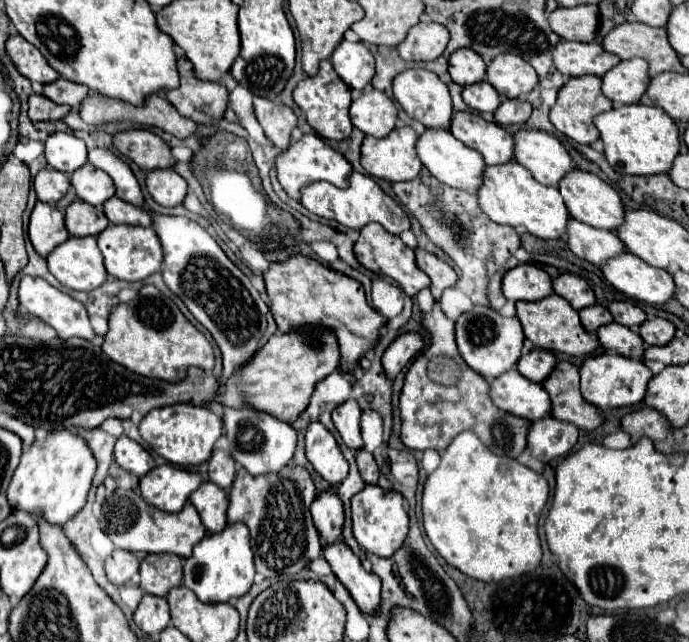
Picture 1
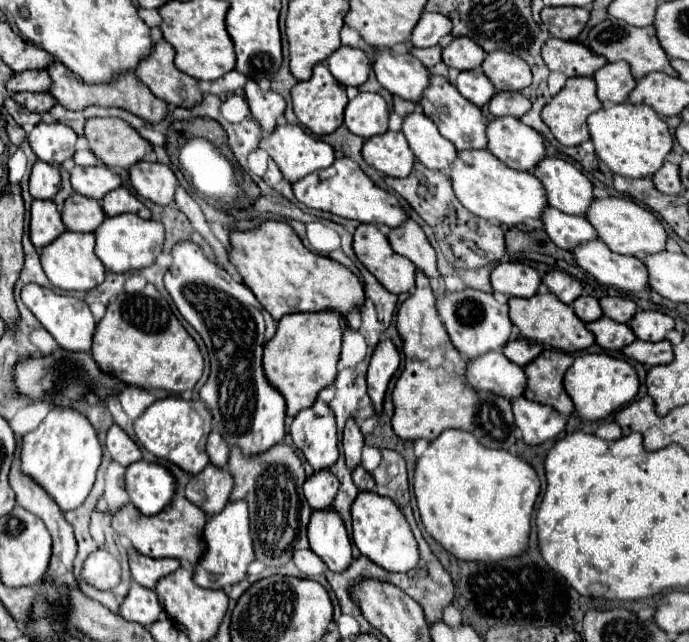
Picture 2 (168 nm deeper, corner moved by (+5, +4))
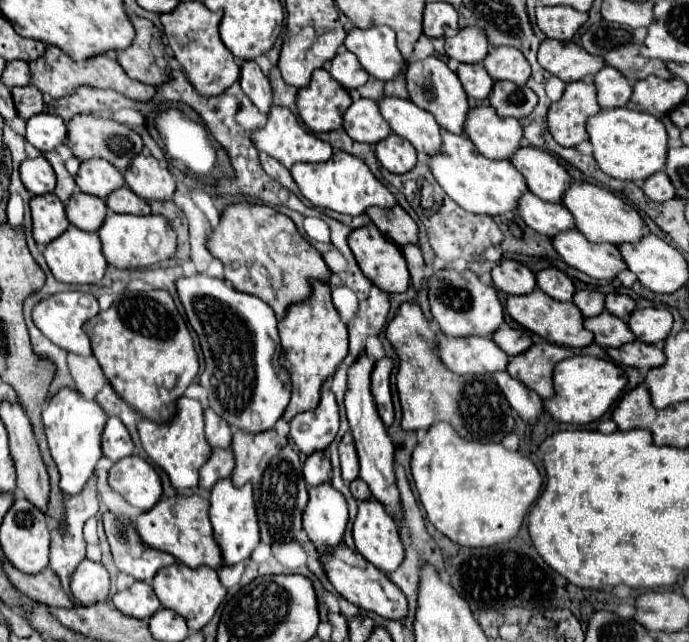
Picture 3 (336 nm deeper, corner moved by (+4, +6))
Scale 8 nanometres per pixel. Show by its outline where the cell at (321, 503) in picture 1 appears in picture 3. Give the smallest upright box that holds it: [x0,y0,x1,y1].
[303,450,331,484]

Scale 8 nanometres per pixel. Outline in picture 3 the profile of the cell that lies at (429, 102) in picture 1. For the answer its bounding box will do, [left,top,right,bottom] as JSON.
[345,26,405,82]

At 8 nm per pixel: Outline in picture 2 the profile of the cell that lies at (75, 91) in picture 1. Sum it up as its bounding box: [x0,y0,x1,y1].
[8,70,50,92]

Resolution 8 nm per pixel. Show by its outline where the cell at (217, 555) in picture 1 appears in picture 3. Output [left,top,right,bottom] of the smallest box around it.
[209,478,259,566]

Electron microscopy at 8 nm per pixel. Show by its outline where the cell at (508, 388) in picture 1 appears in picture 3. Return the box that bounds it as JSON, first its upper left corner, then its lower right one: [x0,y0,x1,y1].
[437,336,509,374]

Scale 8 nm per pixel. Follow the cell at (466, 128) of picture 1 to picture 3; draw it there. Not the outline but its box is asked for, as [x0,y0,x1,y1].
[405,56,469,134]

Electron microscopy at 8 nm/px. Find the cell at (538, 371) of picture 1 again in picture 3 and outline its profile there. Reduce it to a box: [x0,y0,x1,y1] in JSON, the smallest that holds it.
[493,324,533,356]

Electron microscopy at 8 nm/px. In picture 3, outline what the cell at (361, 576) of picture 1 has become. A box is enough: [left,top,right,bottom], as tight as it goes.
[303,482,347,550]

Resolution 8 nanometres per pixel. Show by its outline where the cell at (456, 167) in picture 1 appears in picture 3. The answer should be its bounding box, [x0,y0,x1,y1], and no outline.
[379,96,441,154]

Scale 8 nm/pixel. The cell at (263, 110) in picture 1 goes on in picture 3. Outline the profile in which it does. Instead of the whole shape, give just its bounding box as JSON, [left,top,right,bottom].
[239,62,273,114]

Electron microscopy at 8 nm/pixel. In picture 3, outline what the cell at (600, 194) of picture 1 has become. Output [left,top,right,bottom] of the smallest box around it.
[511,146,569,202]

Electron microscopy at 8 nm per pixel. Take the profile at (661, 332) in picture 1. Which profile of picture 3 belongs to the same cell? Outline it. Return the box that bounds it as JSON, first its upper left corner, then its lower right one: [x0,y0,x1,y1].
[629,308,673,344]

